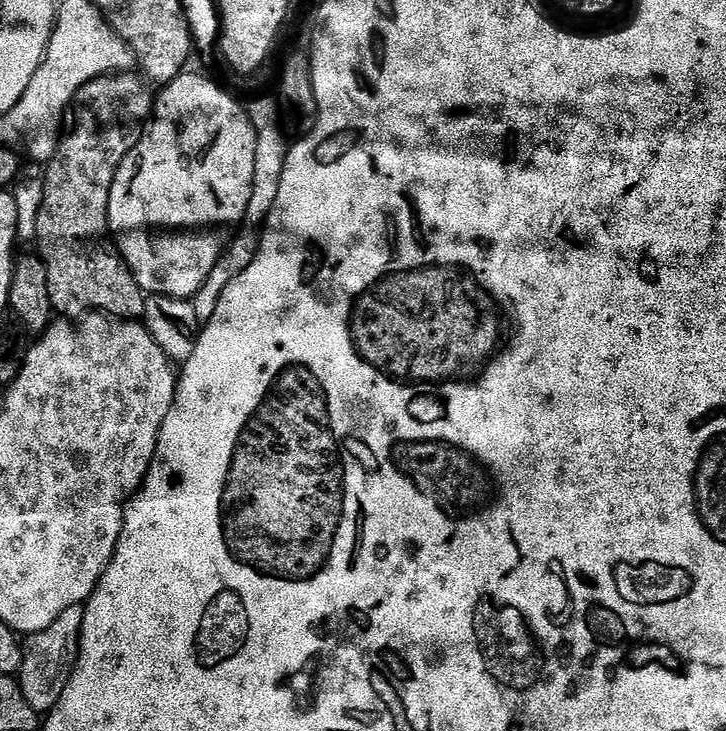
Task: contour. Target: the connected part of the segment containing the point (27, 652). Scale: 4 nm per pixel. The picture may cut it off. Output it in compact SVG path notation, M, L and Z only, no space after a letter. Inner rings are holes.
M70 606L70 610L62 610L50 626L41 632L33 632L23 641L24 657L18 673L20 689L30 702L30 706L38 714L47 714L62 698L62 690L66 690L66 682L70 682L70 674L76 665L80 653L80 635L82 634L82 618L84 610L81 606Z

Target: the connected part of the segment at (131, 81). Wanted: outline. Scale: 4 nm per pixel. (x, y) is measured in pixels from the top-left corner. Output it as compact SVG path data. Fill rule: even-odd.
M113 74L99 76L97 80L86 82L78 90L70 109L72 129L63 133L55 152L51 153L48 169L44 172L42 185L44 197L37 216L37 236L34 241L41 262L46 266L48 293L53 313L64 318L83 318L93 314L103 314L118 320L139 321L144 315L145 293L140 291L132 271L124 257L120 255L108 226L108 203L110 190L122 158L140 141L144 126L148 123L153 101L148 100L144 84L133 74Z

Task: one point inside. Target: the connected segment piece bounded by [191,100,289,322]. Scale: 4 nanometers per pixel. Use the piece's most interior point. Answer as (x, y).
(271, 152)

